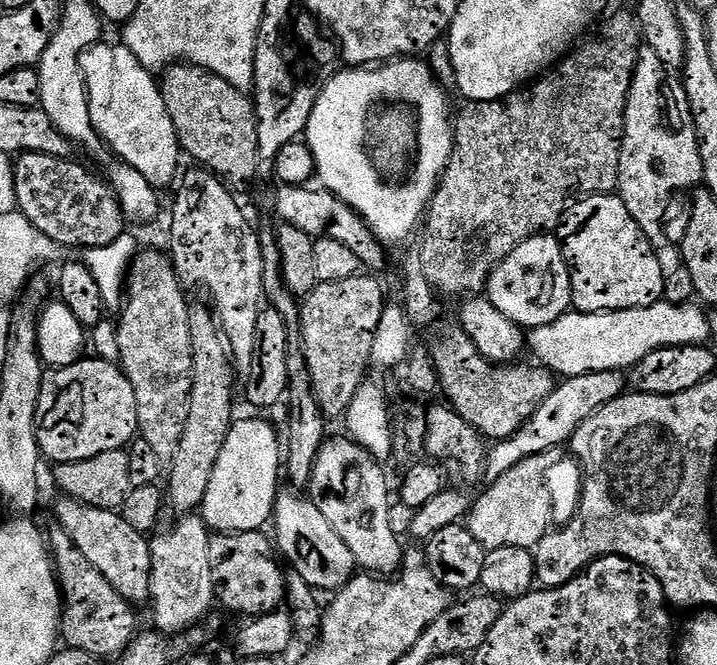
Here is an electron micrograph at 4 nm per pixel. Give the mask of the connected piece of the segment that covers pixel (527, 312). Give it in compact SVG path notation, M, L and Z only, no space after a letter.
M555 235L535 236L522 242L492 272L486 298L521 329L546 326L572 308L572 273L564 260L564 249Z

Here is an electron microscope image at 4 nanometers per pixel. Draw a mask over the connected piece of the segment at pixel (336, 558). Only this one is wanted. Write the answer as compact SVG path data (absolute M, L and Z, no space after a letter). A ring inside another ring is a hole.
M296 490L291 491L281 491L276 498L274 544L279 555L292 563L289 564L291 571L302 574L302 578L306 578L310 587L317 590L343 588L358 568L354 554L350 554L350 546L346 546L346 542L338 538L334 526L330 526L330 522L322 518L322 510L318 510L318 506L313 504L307 495Z

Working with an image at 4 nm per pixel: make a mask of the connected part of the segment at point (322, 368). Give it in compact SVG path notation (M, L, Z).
M357 274L338 282L317 283L316 287L303 297L300 304L300 336L304 342L306 366L310 370L310 382L316 400L325 417L328 418L343 417L348 411L350 402L354 402L354 394L358 394L358 390L369 375L374 338L378 330L378 322L382 322L382 314L386 307L384 288L372 276L375 275Z

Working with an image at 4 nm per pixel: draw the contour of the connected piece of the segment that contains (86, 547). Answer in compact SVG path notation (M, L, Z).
M60 498L56 504L59 527L70 534L74 546L82 550L82 555L91 562L106 582L122 594L133 606L147 605L150 600L150 578L152 577L152 545L143 532L133 530L122 518L119 511L91 508L77 500Z

